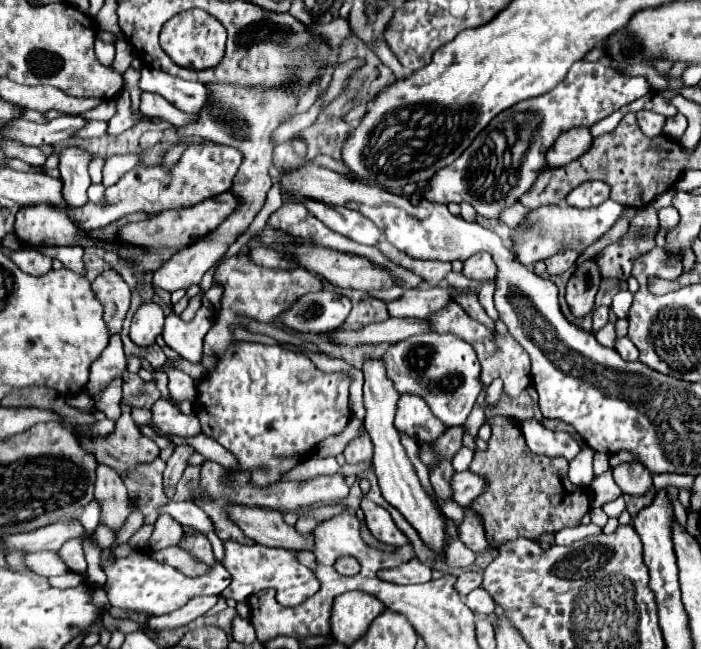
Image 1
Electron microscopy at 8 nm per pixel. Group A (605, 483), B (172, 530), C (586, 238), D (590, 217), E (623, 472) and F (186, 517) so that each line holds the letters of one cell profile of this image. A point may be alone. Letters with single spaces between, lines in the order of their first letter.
A
B
C D
E
F

